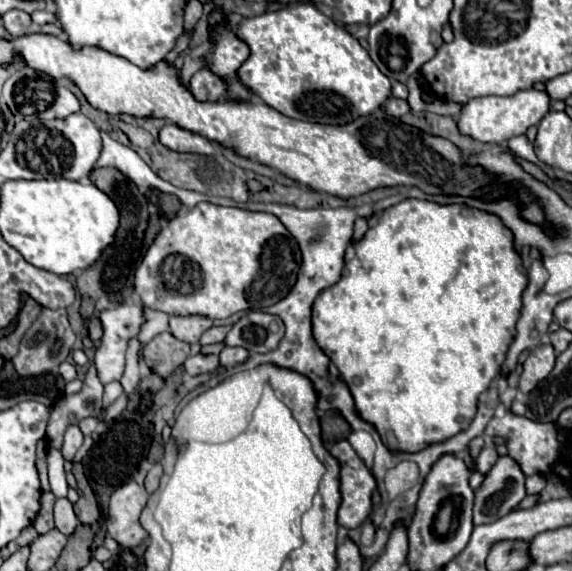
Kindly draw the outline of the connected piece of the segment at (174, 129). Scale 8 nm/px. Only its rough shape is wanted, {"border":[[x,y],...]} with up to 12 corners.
{"border":[[173,123],[159,141],[181,153],[213,155],[213,145]]}

